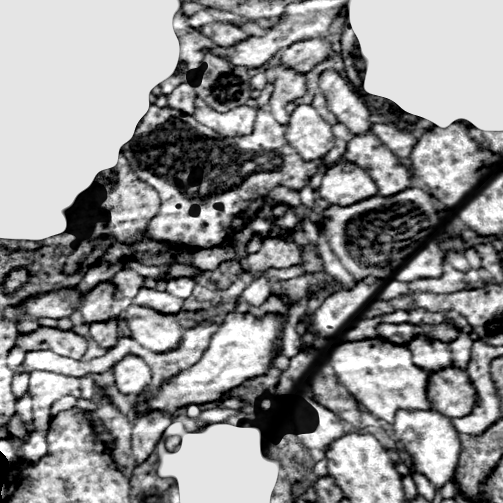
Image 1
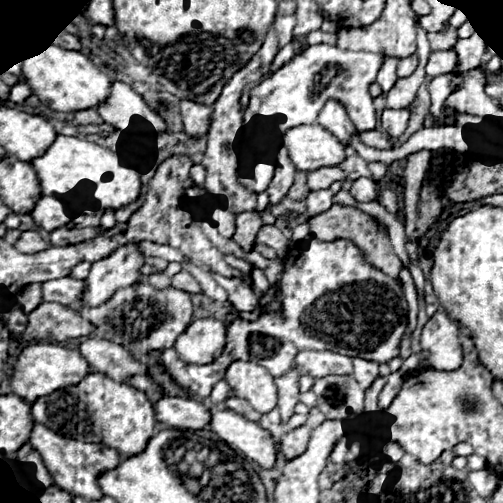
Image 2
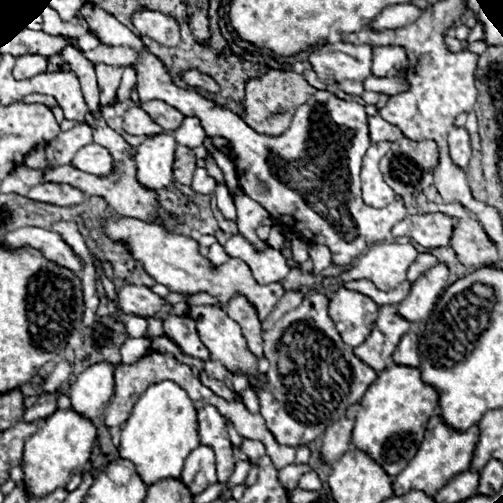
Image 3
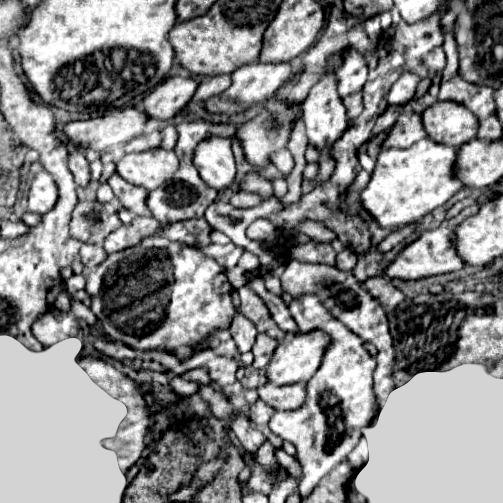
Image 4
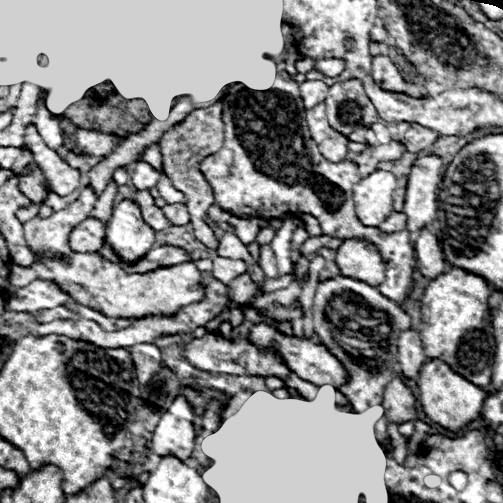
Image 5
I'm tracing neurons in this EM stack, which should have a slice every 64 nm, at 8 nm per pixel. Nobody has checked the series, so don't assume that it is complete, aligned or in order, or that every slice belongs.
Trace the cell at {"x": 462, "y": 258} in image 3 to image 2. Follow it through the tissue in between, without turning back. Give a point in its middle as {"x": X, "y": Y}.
{"x": 291, "y": 445}

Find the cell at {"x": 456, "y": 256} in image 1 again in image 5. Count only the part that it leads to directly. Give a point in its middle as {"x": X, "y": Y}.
{"x": 397, "y": 445}

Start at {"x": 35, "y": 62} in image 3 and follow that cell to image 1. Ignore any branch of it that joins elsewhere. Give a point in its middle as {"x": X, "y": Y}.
{"x": 16, "y": 427}

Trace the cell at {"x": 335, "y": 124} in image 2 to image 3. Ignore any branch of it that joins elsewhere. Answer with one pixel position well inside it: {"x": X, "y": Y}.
{"x": 92, "y": 159}

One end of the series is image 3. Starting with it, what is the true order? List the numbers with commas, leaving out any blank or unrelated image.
3, 1, 5, 2, 4

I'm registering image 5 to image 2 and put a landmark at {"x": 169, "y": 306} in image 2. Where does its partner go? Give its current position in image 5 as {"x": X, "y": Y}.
{"x": 335, "y": 303}

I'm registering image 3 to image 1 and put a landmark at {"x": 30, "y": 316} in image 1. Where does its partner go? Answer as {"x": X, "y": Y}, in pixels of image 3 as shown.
{"x": 127, "y": 53}

